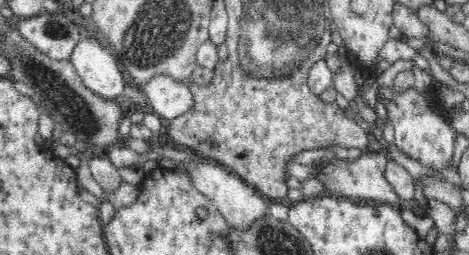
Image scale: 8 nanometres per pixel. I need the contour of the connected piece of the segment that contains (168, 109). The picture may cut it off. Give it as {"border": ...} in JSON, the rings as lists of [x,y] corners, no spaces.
{"border":[[[169,74],[154,75],[138,88],[145,94],[147,109],[159,117],[180,116],[192,105],[192,93],[187,89],[187,81]]]}

